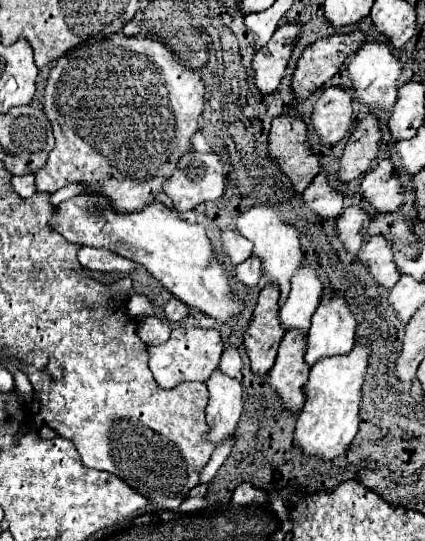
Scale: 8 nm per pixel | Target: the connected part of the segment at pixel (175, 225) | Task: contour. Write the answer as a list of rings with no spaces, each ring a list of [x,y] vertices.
[[[77,195],[75,199],[67,199],[55,209],[49,227],[77,245],[105,247],[127,259],[139,255],[139,265],[143,265],[169,293],[207,317],[229,323],[241,315],[245,303],[235,295],[225,271],[225,261],[215,255],[203,225],[183,221],[177,211],[167,209],[159,201],[147,205],[139,213],[115,213],[107,209],[97,215],[93,213],[95,207],[107,207],[107,201],[99,195]]]

